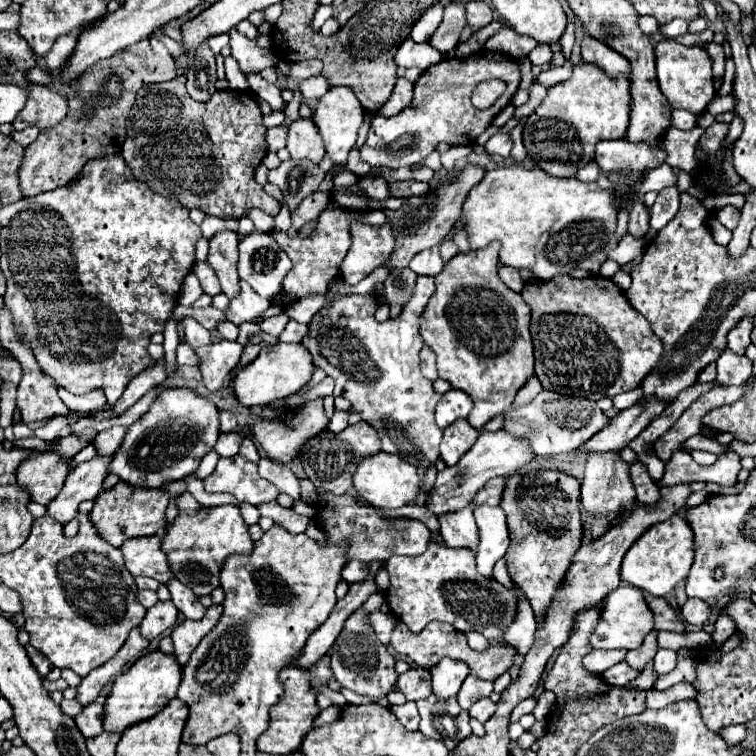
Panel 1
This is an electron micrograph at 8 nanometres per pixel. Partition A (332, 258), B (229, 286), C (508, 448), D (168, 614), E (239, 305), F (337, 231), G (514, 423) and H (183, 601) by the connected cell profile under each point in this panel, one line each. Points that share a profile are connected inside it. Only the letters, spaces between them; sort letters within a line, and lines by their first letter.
A F
B
C
D
E
G
H

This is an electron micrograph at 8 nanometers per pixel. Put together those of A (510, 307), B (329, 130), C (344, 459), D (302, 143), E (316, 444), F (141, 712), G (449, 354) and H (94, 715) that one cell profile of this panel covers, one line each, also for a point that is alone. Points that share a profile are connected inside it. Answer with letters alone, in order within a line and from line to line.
A G
B
C E
D
F
H

